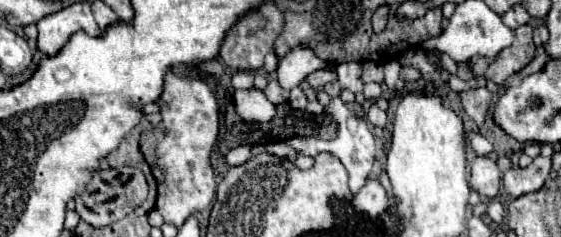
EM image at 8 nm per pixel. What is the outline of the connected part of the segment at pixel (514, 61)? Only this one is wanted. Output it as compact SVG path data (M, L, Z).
M523 25L515 29L515 41L511 47L503 49L485 69L485 79L497 85L503 85L509 77L519 73L523 67L531 63L537 47L533 43L533 27Z

